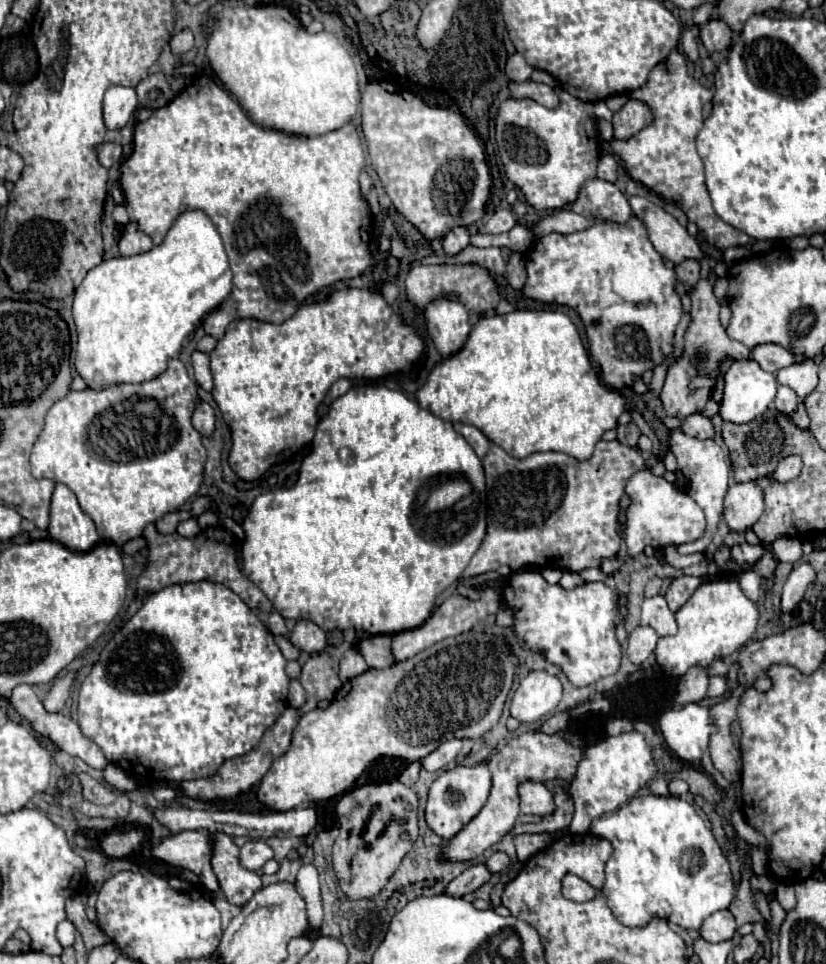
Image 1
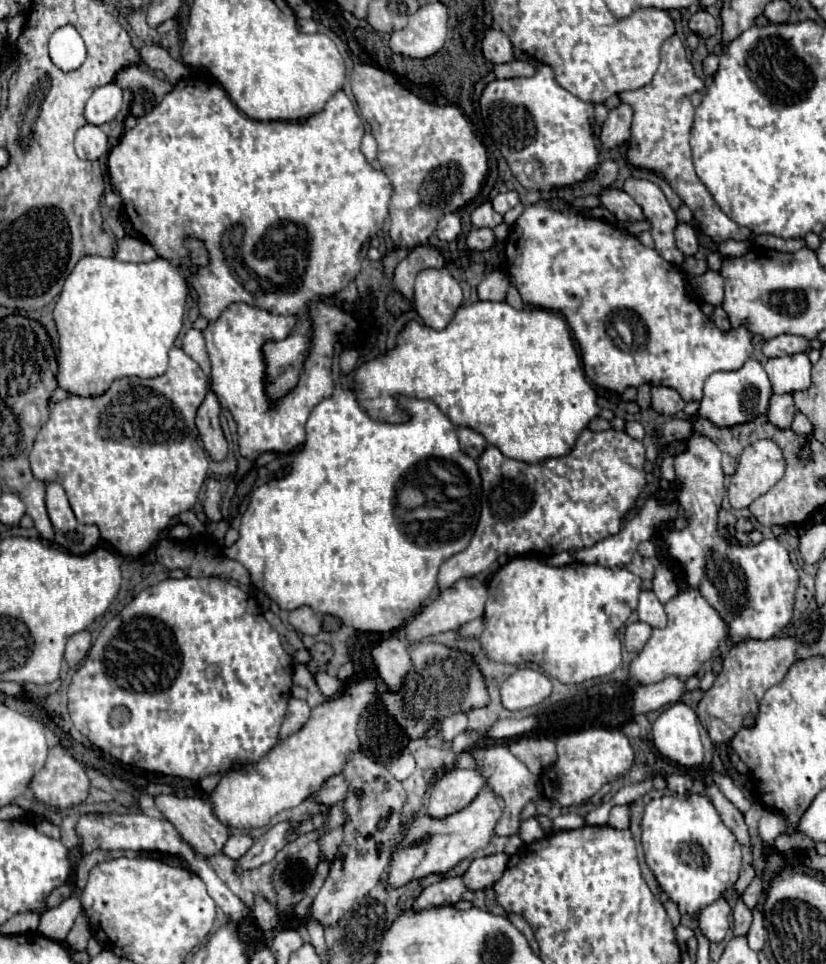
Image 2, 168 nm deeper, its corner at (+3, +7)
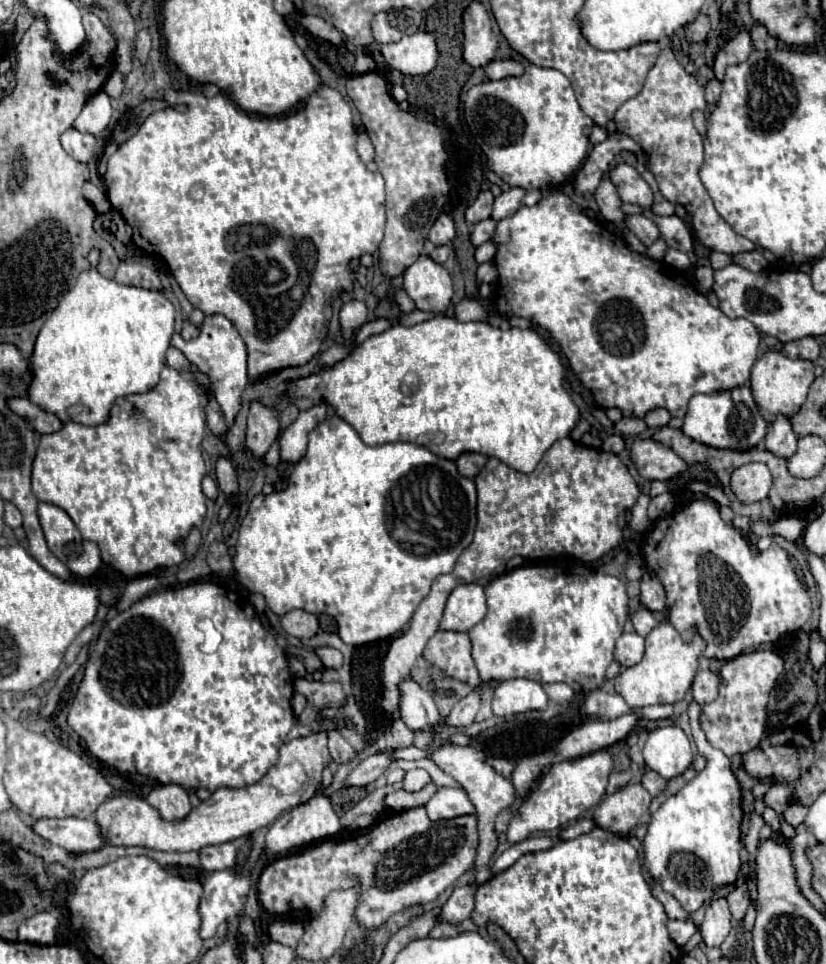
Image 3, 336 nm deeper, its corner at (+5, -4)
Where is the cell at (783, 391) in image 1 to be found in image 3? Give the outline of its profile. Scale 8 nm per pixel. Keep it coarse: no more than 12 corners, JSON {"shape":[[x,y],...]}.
{"shape":[[777,416],[765,448],[789,460],[797,452],[797,434],[785,416]]}

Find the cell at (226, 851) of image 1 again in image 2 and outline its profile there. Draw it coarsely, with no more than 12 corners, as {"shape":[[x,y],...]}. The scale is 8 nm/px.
{"shape":[[159,795],[157,807],[201,855],[223,853],[229,829],[209,803]]}

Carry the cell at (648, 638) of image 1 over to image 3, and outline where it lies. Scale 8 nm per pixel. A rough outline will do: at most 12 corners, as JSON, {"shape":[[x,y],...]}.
{"shape":[[623,632],[615,642],[615,662],[629,668],[641,660],[645,640]]}

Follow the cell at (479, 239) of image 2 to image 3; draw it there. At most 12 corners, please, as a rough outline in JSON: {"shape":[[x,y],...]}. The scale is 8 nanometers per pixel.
{"shape":[[493,218],[479,220],[471,230],[473,246],[489,242],[495,232]]}

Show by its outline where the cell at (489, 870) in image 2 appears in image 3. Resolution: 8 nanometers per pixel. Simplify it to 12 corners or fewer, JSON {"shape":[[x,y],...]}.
{"shape":[[475,886],[455,888],[437,922],[459,926],[475,906]]}

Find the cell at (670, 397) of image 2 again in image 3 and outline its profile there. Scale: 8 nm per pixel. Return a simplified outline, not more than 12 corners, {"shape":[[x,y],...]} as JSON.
{"shape":[[665,408],[649,412],[643,420],[649,428],[667,426],[671,414]]}

